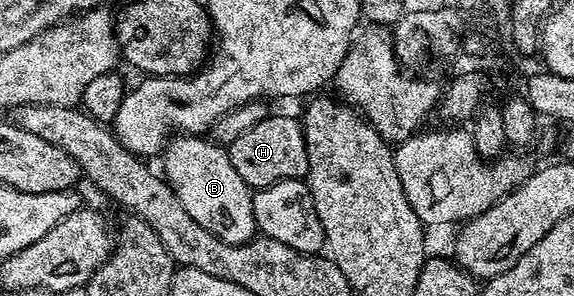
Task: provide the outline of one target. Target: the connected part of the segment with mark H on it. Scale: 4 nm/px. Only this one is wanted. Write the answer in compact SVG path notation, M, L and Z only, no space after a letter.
M270 115L263 123L255 123L251 131L239 135L235 143L227 147L235 171L243 175L250 189L256 191L274 185L277 181L301 179L309 172L309 148L305 142L305 126L293 117Z

